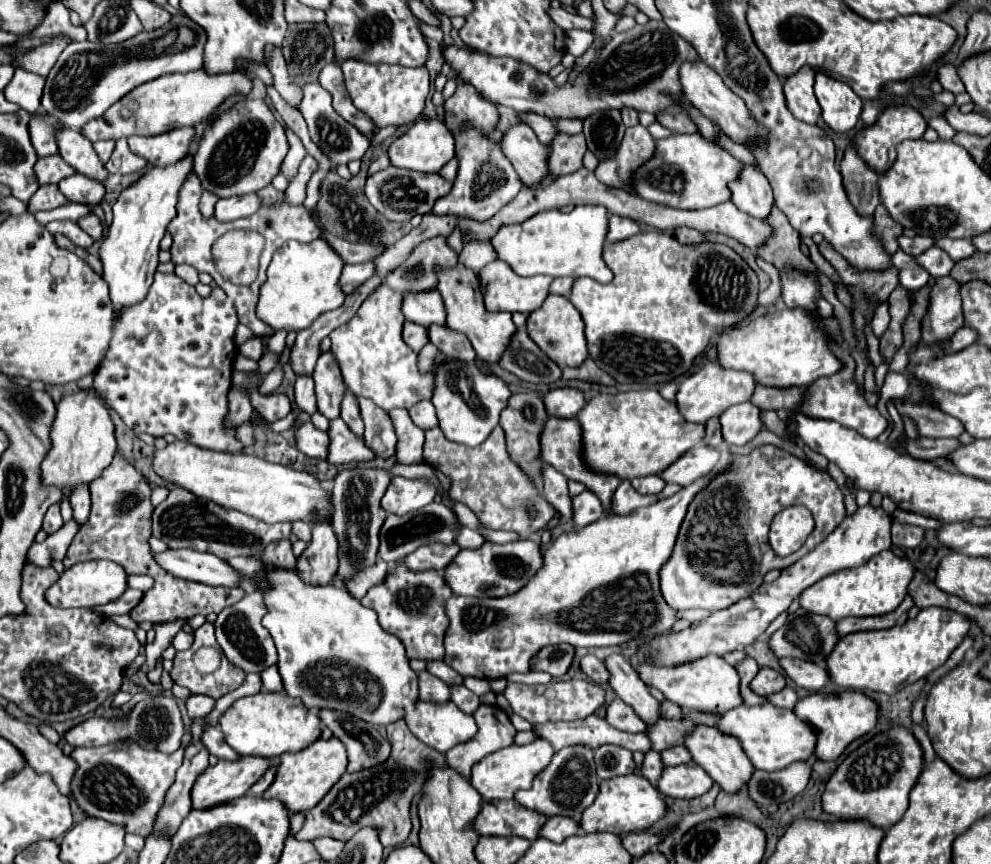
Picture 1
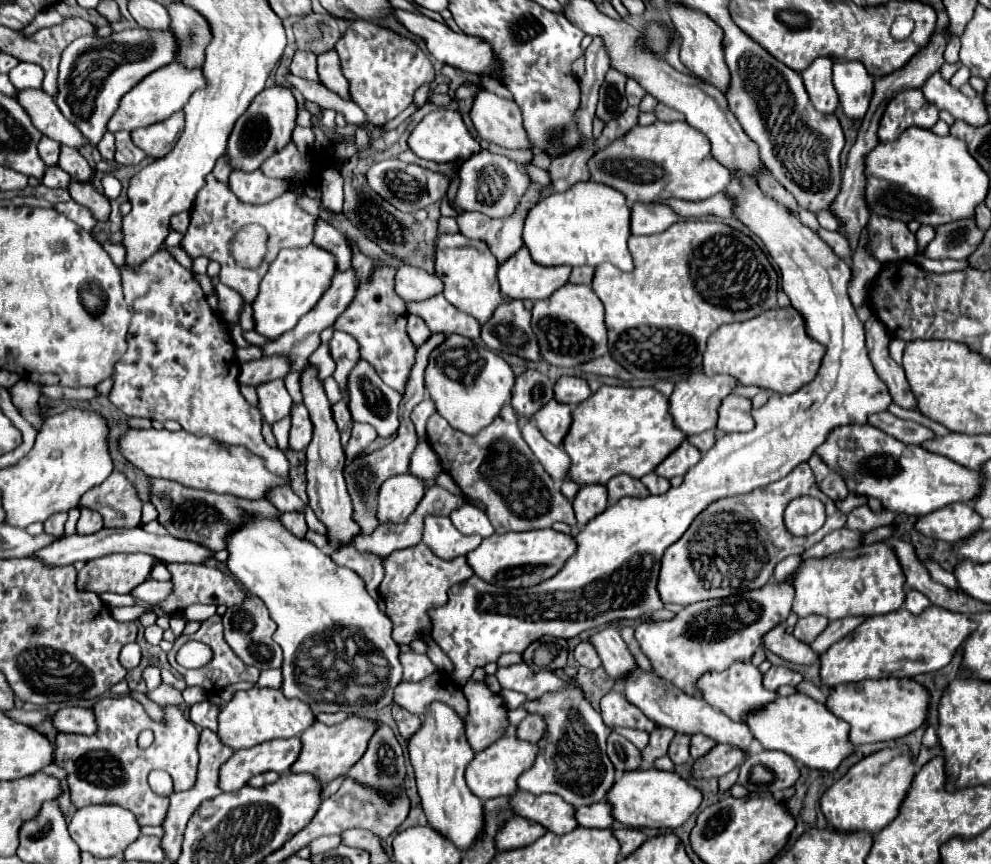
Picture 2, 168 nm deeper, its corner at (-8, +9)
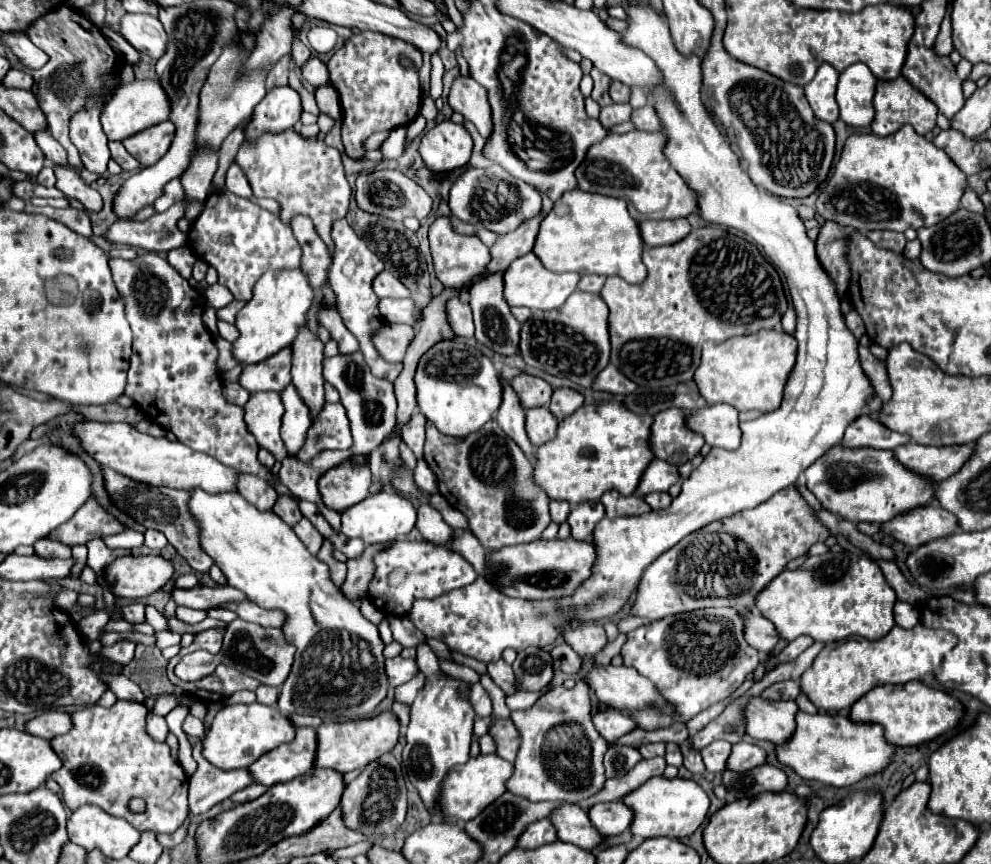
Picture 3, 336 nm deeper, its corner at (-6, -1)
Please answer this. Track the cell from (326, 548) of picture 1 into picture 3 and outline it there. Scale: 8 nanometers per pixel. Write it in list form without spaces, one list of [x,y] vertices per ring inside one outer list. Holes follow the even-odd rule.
[[[303,327],[293,341],[293,385],[303,399],[303,403],[311,411],[311,419],[315,421],[317,415],[323,411],[325,395],[323,395],[323,343],[313,337],[313,333]]]

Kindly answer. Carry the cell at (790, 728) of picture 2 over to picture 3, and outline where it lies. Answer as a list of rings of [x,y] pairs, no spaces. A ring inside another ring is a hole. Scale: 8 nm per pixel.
[[[799,711],[795,717],[795,731],[791,739],[775,745],[775,755],[779,763],[791,767],[801,779],[819,781],[833,787],[847,787],[859,779],[881,771],[893,753],[893,747],[885,743],[881,725],[859,725],[851,723],[841,715],[809,715]]]

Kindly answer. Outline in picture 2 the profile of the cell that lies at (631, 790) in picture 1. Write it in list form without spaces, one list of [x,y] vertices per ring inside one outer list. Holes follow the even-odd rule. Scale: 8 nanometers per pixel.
[[[635,769],[627,771],[607,793],[607,801],[613,805],[613,817],[627,827],[653,827],[653,829],[677,829],[681,827],[701,805],[703,795],[691,779],[681,777],[675,771],[661,769]]]

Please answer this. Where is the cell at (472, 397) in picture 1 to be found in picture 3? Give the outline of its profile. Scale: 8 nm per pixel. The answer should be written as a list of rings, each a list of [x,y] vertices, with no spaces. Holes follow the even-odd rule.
[[[457,337],[437,343],[421,357],[415,373],[415,385],[421,413],[441,433],[451,437],[465,437],[479,431],[489,419],[495,419],[503,399],[501,377],[491,359]]]

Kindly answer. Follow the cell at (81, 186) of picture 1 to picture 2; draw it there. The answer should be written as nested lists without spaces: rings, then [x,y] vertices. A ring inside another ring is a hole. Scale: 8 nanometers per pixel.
[[[61,145],[59,153],[59,167],[71,175],[75,181],[89,181],[91,179],[91,167],[87,159],[73,147]]]

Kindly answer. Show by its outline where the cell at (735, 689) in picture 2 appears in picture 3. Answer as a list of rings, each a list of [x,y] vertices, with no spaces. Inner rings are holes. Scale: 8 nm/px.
[[[753,695],[743,709],[745,733],[753,739],[783,743],[795,731],[797,711],[795,701],[767,701],[761,695]]]

